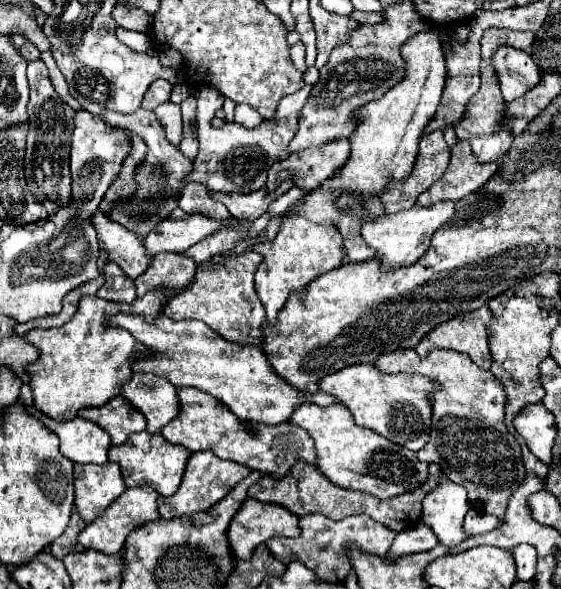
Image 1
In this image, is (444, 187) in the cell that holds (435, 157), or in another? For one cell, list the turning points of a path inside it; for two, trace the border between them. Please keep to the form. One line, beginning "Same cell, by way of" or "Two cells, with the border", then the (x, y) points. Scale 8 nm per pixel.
Two cells, with the border (417, 205), (418, 198), (424, 192), (427, 192), (432, 187), (432, 184), (435, 184), (436, 180), (439, 180), (446, 171), (451, 158), (450, 150)

